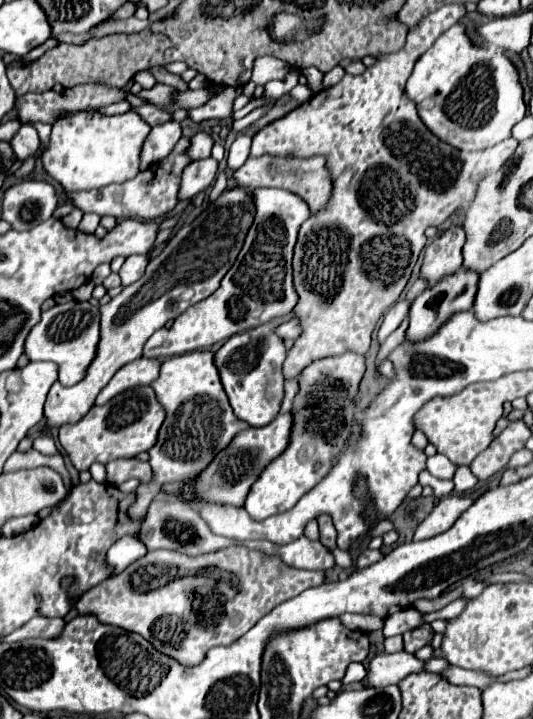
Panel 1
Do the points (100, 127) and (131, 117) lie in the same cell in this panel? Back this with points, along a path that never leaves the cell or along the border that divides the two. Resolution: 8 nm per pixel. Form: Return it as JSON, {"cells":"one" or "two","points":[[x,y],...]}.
{"cells":"one","points":[[118,133]]}

